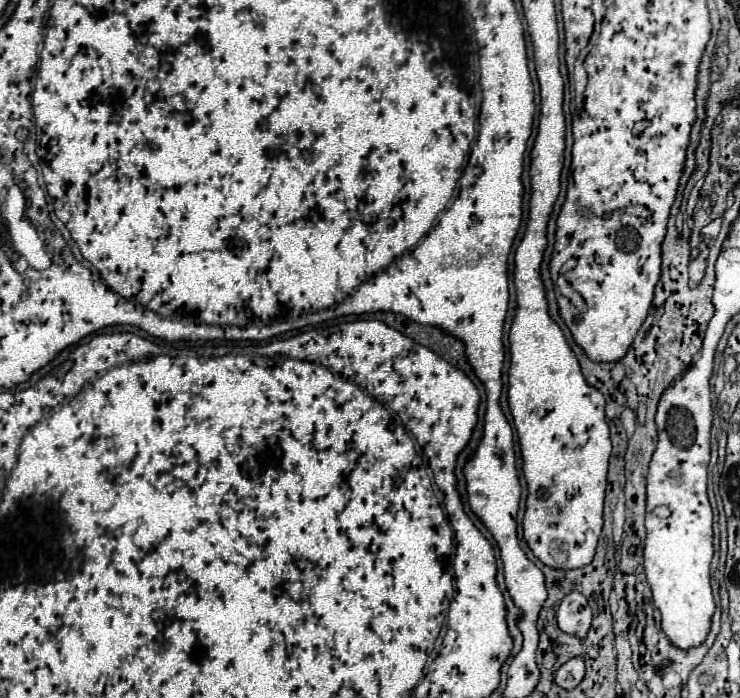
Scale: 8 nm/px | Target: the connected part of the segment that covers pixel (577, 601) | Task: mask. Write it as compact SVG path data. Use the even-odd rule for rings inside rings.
M576 590L570 592L568 596L564 596L564 600L560 602L556 620L558 620L560 630L584 638L584 634L586 634L584 622L588 622L588 628L590 628L590 606L588 606L586 596Z

